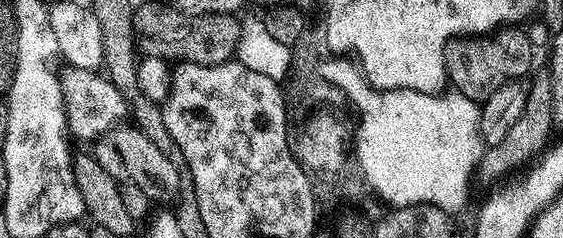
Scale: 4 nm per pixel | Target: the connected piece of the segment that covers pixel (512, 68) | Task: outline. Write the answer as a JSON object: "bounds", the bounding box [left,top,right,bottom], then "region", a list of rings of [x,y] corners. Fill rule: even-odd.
{"bounds":[445,25,535,105],"region":[[[509,25],[480,37],[450,39],[445,44],[445,73],[452,90],[480,105],[505,83],[524,80],[524,75],[534,70],[533,55],[535,49],[528,34],[520,26]]]}

